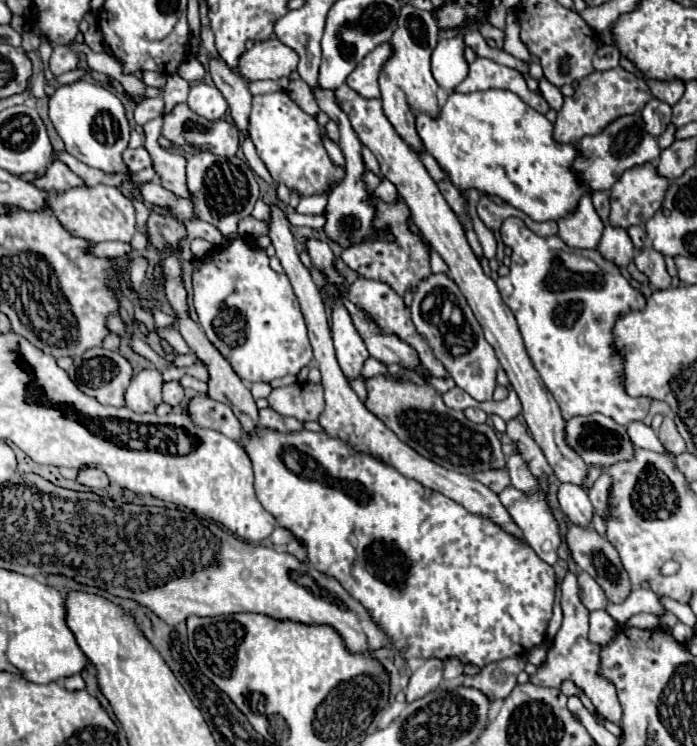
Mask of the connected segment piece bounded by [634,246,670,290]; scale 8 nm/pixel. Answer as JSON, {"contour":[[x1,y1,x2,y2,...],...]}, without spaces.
{"contour":[[644,248,636,258,634,258,638,270,642,274,648,276,650,284,656,288,656,290,666,290,670,288,670,274,666,272,666,264,664,264,664,258,660,252,656,252,654,248]]}

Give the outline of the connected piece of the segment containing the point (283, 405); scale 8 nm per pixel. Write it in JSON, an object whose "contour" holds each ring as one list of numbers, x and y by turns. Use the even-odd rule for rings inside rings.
{"contour":[[294,382,286,388,274,388,268,402,282,416,294,416,300,422,318,420,324,410,322,384]]}

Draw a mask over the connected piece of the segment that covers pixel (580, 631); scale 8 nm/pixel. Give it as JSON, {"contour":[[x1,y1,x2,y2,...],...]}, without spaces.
{"contour":[[566,572,564,576,564,582,562,582,562,612,564,612,564,620,562,620,562,626,548,650,548,656,546,660,542,662,540,670,530,676,532,684,538,684,538,686,550,686,550,688,560,688,560,684,564,680,572,680,578,688,582,688,586,692,586,696,592,698,592,702,596,704,598,712,612,720,612,722,620,722,622,718,622,708,618,704,618,696,616,696,616,688,610,680,602,678,598,674,598,662,600,662,600,646,598,644,592,644,588,640,588,616,590,612,586,610,586,606,580,602,580,596,578,596,578,578,574,572]]}

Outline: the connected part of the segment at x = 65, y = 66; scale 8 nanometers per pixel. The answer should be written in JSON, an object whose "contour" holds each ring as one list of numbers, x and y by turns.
{"contour":[[66,44,64,46,54,46,54,52,52,52,50,62,48,62,50,72,54,76,60,76,68,70,74,70,76,64,78,64,78,56,70,46,66,46]]}

